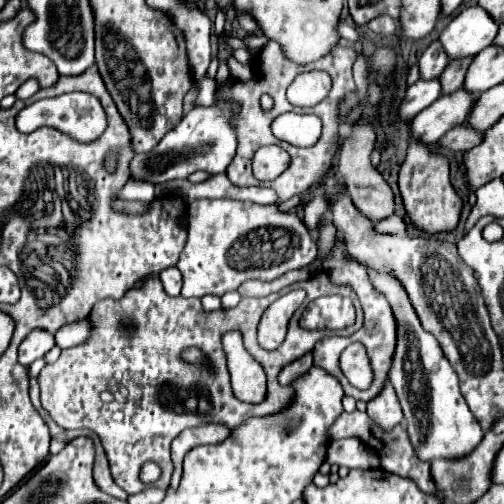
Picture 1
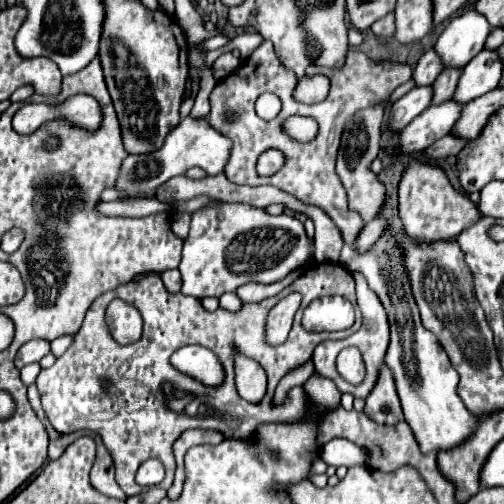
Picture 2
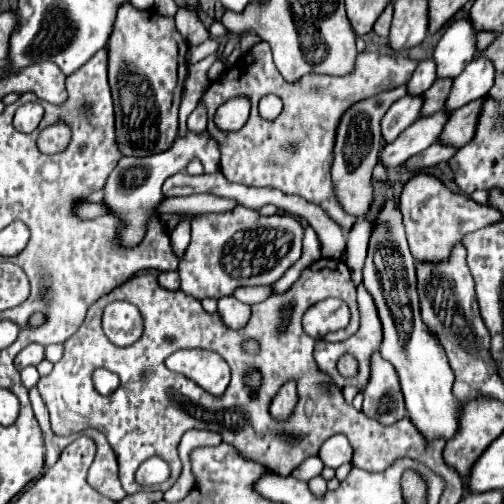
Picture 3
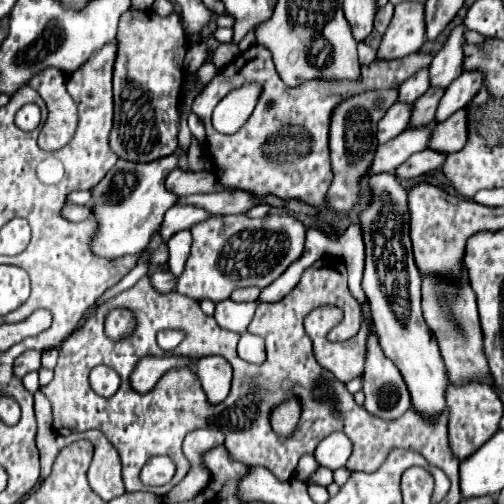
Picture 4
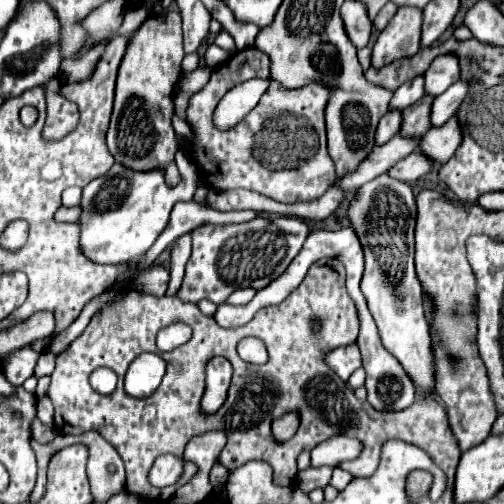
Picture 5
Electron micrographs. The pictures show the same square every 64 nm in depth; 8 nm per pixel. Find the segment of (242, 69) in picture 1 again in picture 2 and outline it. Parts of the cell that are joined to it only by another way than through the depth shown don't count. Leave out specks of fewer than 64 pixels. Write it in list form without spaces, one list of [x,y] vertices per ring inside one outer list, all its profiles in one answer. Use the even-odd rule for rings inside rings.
[[[226,52],[216,59],[211,69],[216,71],[220,68],[224,68],[229,74],[234,73],[242,68],[242,62],[234,57],[231,52]]]

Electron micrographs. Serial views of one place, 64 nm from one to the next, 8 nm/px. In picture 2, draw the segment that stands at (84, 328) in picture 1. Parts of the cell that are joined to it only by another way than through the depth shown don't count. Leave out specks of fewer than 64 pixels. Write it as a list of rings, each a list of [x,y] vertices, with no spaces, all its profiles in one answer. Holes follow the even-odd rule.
[[[68,334],[68,336],[58,336],[56,340],[52,340],[52,354],[54,356],[60,356],[60,354],[64,354],[64,350],[72,344],[72,340],[74,340],[74,336],[76,334]]]

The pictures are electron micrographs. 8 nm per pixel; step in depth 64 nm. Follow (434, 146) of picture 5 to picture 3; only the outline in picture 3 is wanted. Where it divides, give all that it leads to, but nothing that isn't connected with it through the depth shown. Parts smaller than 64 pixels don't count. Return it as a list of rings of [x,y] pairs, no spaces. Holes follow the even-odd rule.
[[[476,100],[456,112],[452,112],[448,124],[444,126],[444,132],[440,136],[440,140],[444,144],[452,144],[456,148],[468,144],[472,140],[472,136],[476,134],[476,124],[478,124],[478,116],[480,116],[480,108],[484,106],[484,100]]]

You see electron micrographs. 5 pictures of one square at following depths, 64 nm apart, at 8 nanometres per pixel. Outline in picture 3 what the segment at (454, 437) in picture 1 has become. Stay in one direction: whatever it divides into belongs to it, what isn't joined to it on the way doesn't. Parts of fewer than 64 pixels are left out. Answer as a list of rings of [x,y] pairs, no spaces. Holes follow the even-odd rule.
[[[390,192],[386,208],[376,220],[368,256],[362,268],[364,286],[372,294],[380,312],[380,320],[384,324],[384,342],[380,354],[396,368],[408,418],[424,436],[424,440],[450,440],[460,428],[462,404],[452,394],[454,372],[448,364],[448,358],[444,356],[444,348],[440,348],[440,342],[420,318],[414,264],[416,262],[406,242],[400,210],[394,204]]]

